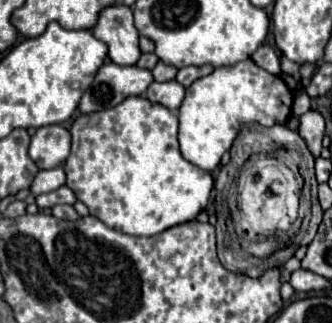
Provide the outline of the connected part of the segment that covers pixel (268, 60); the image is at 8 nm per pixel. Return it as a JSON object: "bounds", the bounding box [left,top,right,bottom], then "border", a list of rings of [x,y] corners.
{"bounds":[251,45,281,75],"border":[[[261,45],[259,49],[252,55],[251,60],[259,67],[263,67],[265,71],[273,73],[273,75],[281,75],[281,65],[279,65],[279,57],[275,53],[275,49],[271,49],[269,45]]]}

